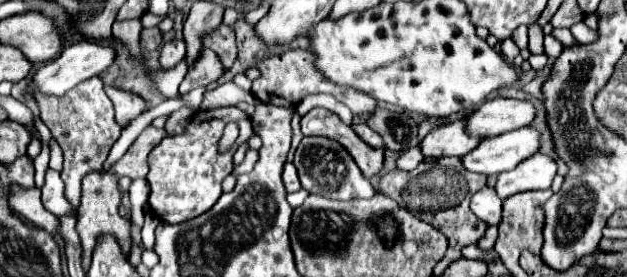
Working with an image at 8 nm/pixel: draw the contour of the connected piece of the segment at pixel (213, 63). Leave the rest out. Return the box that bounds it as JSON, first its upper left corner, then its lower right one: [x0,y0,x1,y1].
[179,48,223,94]

